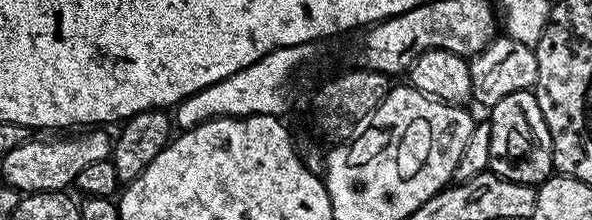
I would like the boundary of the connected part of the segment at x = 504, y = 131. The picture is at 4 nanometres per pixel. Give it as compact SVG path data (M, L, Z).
M531 90L510 93L490 109L490 161L492 174L515 183L539 185L553 174L552 138Z

